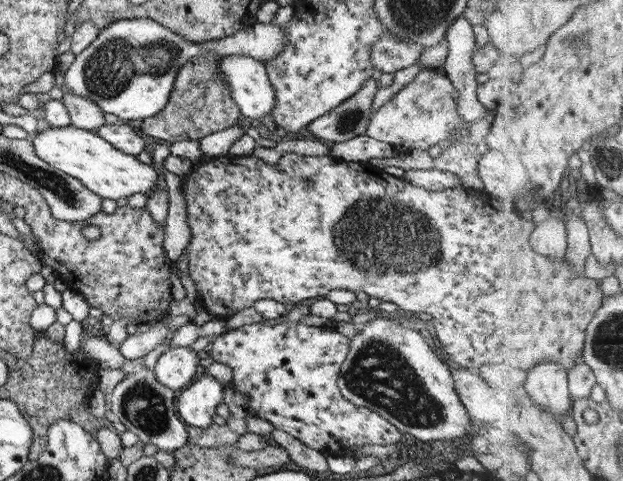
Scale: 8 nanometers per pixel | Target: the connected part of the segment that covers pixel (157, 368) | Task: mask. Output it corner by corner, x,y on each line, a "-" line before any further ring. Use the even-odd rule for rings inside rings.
189,346
168,348
156,360
153,367
154,378
170,390
184,388
196,374
196,366
204,360
197,356

